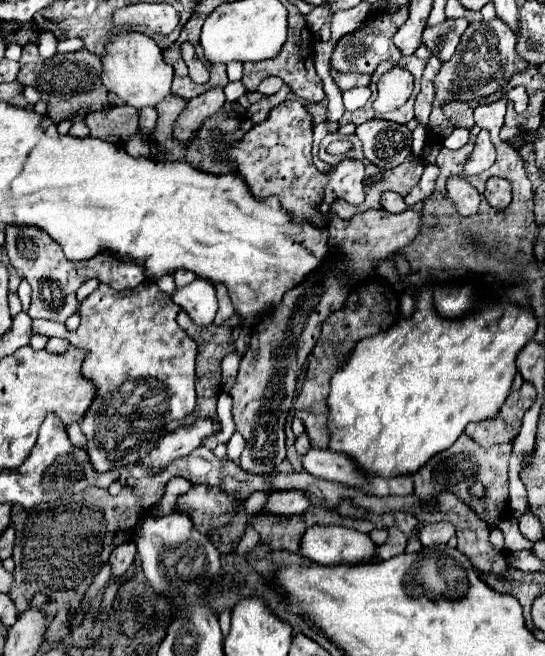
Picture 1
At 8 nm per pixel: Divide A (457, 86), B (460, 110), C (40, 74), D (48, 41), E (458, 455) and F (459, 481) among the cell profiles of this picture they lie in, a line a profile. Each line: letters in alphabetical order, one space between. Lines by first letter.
A
B
C
D
E F

